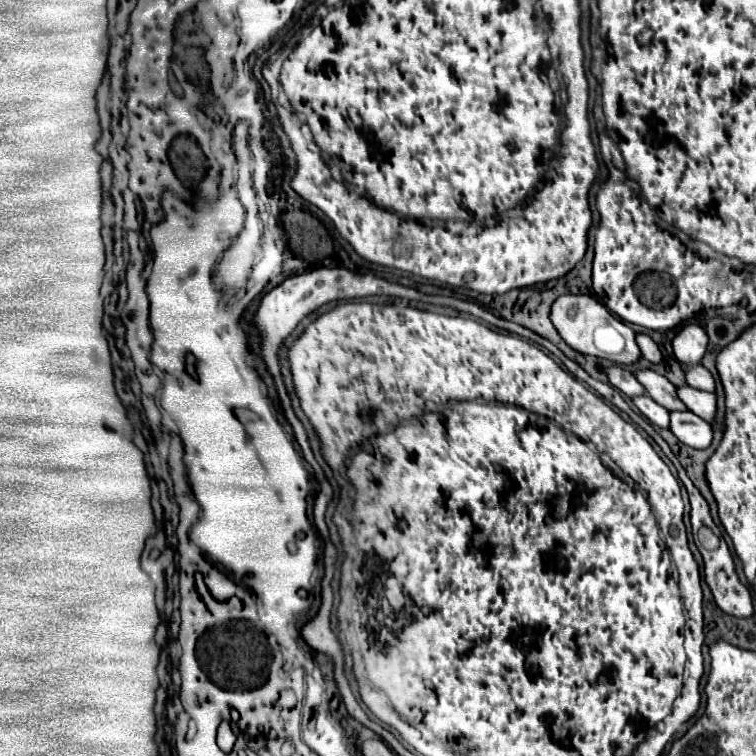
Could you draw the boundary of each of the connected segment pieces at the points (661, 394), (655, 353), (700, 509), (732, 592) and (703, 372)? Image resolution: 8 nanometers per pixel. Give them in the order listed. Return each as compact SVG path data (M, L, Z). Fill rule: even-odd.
M645 369L645 371L637 371L635 377L645 387L647 395L653 401L657 401L659 405L663 405L667 411L685 411L687 409L683 405L683 401L677 397L675 385L669 379L665 379L663 375Z
M637 335L637 345L639 345L639 349L641 349L641 355L643 355L647 361L651 361L651 363L661 363L663 355L661 355L657 343L655 343L649 335Z
M675 461L673 465L677 467L677 471L679 471L679 479L683 481L685 489L687 489L687 493L689 493L689 501L691 501L691 525L693 525L693 535L697 535L697 531L699 531L699 527L701 527L701 525L707 525L709 529L713 529L713 531L715 531L715 535L719 535L719 537L721 537L719 527L717 527L717 525L713 523L713 519L711 519L709 505L707 505L705 497L703 497L703 495L699 493L699 489L691 483L691 479L687 477L685 469L681 467L681 463L679 463L679 461Z
M697 539L695 543L703 555L705 579L719 609L733 617L753 617L751 593L735 573L735 563L725 539L721 539L721 547L717 551L703 549Z
M703 365L687 367L687 385L695 387L695 389L703 389L703 391L715 391L713 375Z

